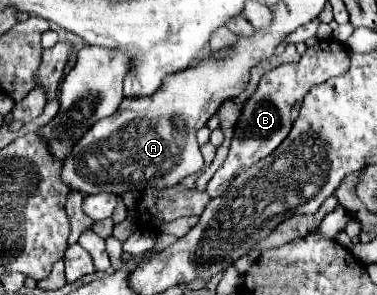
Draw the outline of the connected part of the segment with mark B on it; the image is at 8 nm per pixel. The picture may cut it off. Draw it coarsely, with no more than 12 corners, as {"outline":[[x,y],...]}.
{"outline":[[338,41],[308,47],[298,63],[268,71],[246,101],[230,153],[206,193],[290,133],[310,87],[344,75]]}

